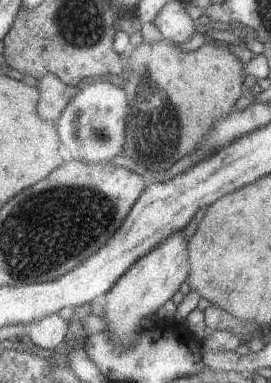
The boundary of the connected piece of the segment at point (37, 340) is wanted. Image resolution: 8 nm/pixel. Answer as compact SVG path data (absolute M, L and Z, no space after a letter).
M52 314L31 322L27 336L33 345L56 349L65 342L64 336L67 331L66 321L57 314Z

